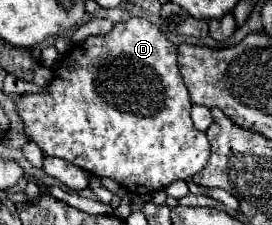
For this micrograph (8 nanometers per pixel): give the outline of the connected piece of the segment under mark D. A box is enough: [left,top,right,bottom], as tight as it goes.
[16,17,210,195]

